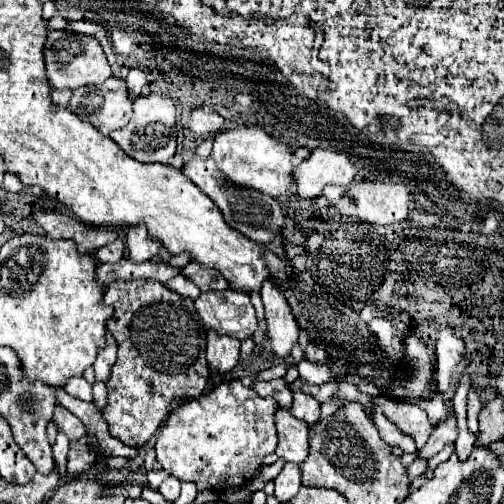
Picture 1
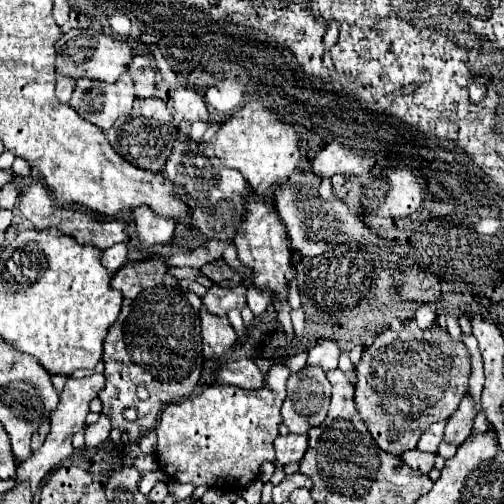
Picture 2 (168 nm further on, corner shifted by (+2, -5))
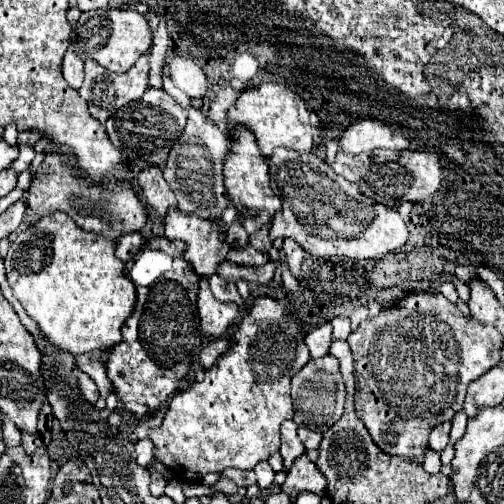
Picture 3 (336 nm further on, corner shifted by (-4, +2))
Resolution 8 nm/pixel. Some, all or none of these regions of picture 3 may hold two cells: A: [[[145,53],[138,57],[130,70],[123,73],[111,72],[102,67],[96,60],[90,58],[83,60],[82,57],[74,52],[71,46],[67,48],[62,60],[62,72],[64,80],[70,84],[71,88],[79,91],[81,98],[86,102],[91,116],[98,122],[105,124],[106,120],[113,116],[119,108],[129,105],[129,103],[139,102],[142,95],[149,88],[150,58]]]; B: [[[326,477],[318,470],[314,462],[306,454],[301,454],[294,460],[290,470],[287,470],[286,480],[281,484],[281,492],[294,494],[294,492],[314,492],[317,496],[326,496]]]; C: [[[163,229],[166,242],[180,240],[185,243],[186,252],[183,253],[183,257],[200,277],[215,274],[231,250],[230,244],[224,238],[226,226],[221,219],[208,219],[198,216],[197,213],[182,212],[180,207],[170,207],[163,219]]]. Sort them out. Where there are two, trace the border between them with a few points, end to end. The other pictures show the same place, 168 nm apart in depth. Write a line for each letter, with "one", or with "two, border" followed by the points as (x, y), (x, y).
A: two, border (84, 60), (84, 77), (79, 90)
B: one
C: one

